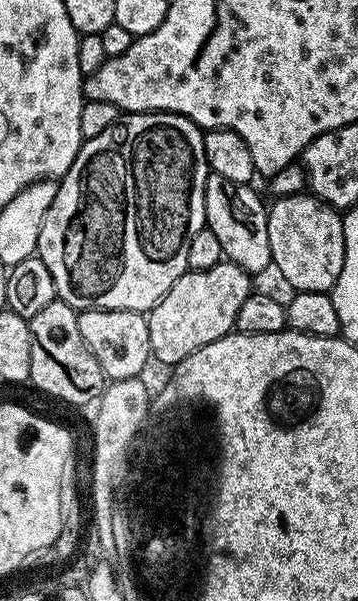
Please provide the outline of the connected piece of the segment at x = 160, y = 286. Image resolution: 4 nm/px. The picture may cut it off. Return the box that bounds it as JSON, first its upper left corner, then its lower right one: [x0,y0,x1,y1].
[36,113,211,314]

